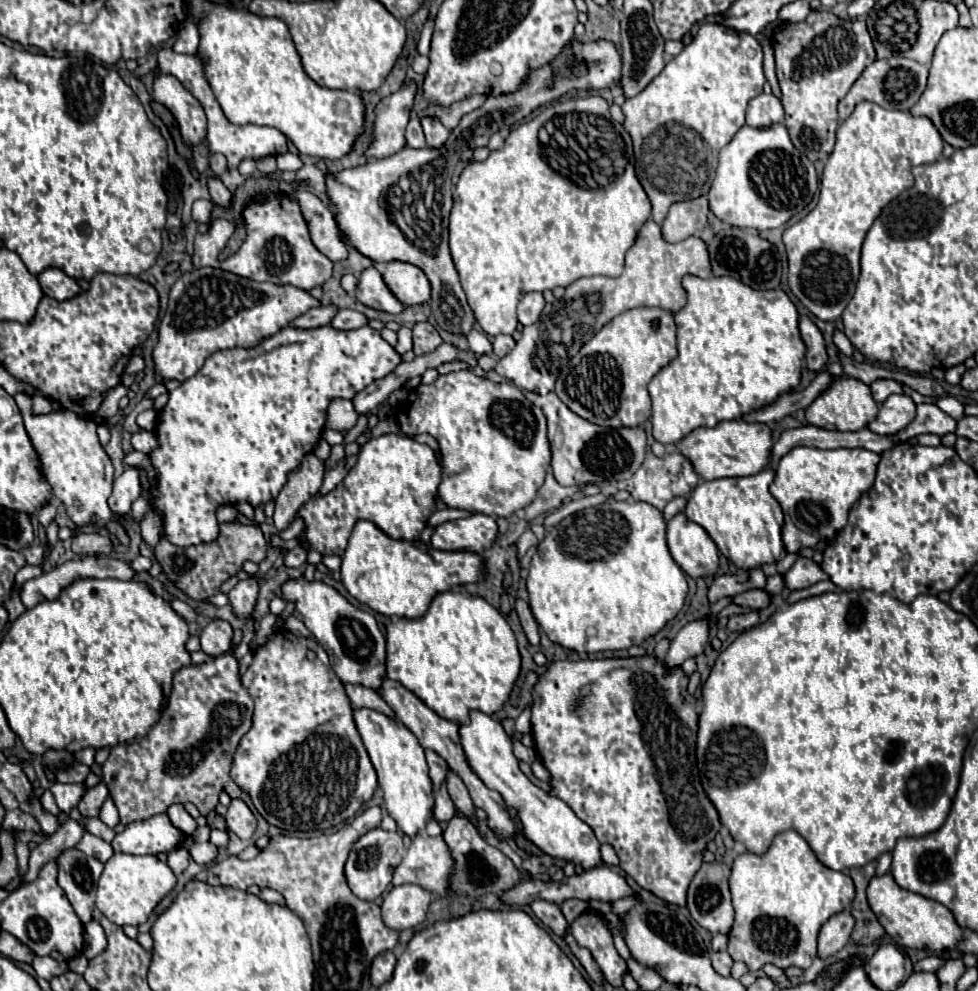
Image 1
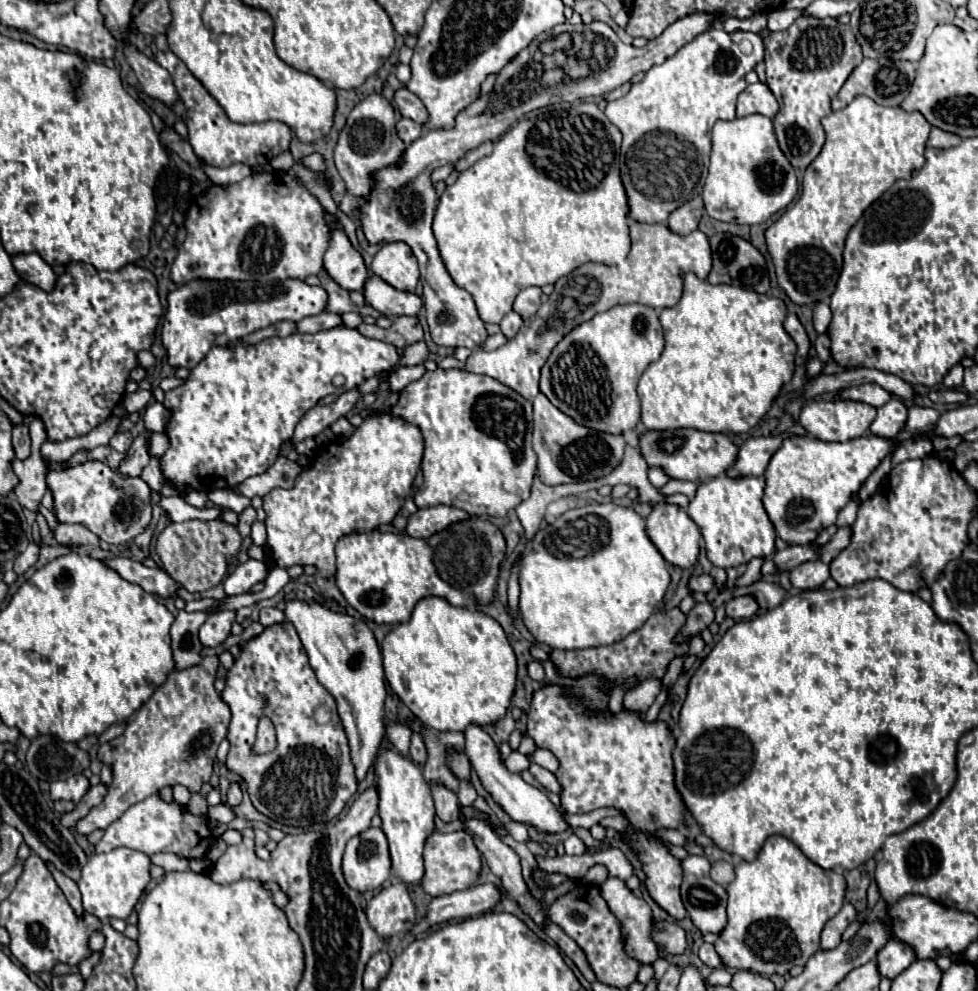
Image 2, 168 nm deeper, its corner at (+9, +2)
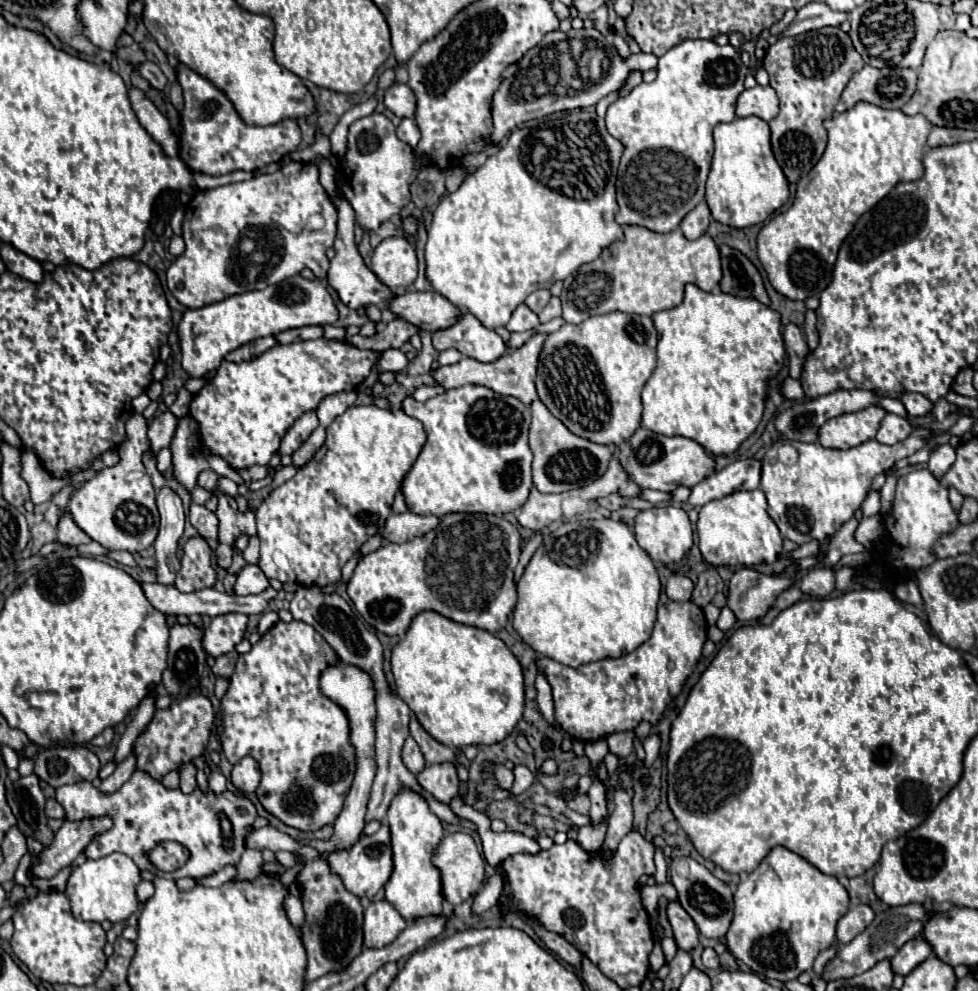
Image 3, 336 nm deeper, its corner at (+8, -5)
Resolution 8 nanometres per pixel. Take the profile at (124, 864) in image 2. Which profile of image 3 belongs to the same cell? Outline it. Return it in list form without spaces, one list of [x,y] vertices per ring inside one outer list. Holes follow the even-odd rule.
[[[110,854],[100,860],[86,860],[82,866],[76,866],[66,884],[66,896],[72,906],[72,914],[78,920],[90,922],[122,922],[136,912],[136,886],[140,882],[138,866],[122,854]]]

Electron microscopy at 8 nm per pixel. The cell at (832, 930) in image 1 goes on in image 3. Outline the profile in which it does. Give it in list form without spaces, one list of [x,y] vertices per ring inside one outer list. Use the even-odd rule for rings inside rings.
[[[860,904],[860,906],[850,908],[848,914],[838,922],[838,930],[836,930],[838,942],[842,942],[842,944],[852,942],[854,936],[858,936],[872,920],[874,920],[874,912],[870,906]]]

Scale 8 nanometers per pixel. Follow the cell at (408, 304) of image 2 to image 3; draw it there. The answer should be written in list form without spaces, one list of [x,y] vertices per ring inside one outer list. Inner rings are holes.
[[[404,290],[392,302],[390,308],[396,316],[428,332],[450,328],[462,316],[462,310],[438,292]]]

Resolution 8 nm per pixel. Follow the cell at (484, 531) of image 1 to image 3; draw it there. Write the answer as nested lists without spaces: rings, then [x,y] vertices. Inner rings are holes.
[[[412,512],[392,514],[386,520],[382,538],[386,542],[406,542],[416,536],[424,536],[426,532],[430,532],[430,528],[436,528],[438,520],[440,518],[436,518],[436,516],[418,516]]]

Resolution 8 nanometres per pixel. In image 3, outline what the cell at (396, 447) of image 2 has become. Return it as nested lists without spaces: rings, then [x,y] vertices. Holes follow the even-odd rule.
[[[350,406],[342,416],[326,428],[326,442],[322,448],[298,468],[298,472],[274,488],[260,508],[256,510],[258,538],[260,538],[260,570],[268,578],[278,578],[280,582],[314,584],[326,586],[340,580],[342,566],[356,554],[356,550],[376,528],[382,528],[390,516],[390,506],[396,492],[402,486],[406,472],[412,468],[422,446],[426,442],[426,432],[422,422],[406,416],[400,408],[378,408],[378,406]]]

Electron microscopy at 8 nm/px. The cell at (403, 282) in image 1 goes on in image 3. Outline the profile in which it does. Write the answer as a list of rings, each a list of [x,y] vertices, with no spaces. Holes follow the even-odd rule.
[[[402,236],[386,238],[374,248],[370,268],[386,286],[398,292],[408,290],[418,276],[414,246]]]

